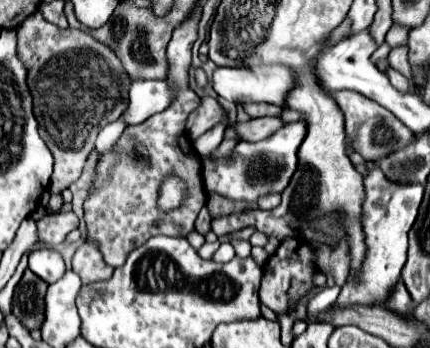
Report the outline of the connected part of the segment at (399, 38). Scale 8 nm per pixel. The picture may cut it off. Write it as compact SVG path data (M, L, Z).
M393 25L391 29L389 29L389 33L387 33L387 43L391 45L391 47L397 47L397 45L405 45L407 43L407 33L409 33L409 29L407 27L403 27L403 25Z

